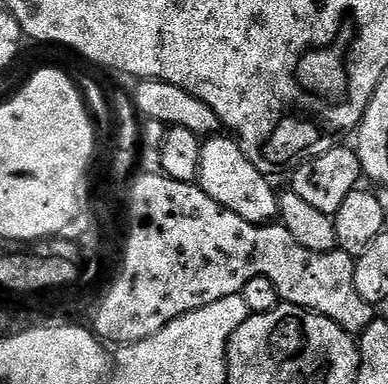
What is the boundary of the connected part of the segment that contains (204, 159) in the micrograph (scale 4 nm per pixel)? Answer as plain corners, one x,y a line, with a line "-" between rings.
213,135
200,146
200,189
214,203
234,211
243,221
255,225
267,225
277,220
280,211
278,189
271,185
269,178
240,150
240,142
228,135

